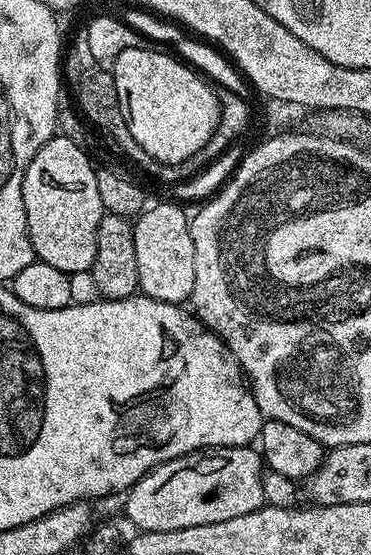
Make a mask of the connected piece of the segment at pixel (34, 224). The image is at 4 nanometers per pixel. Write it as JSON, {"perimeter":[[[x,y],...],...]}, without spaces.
{"perimeter":[[[54,136],[30,160],[22,180],[22,200],[30,244],[37,259],[70,275],[91,270],[96,255],[98,228],[106,213],[98,200],[97,167],[72,138]]]}

